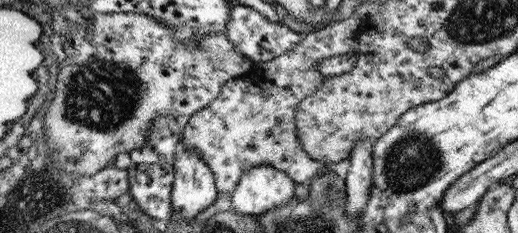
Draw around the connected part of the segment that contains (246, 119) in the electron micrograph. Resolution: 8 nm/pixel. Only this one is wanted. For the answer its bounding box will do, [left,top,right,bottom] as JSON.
[182,16,360,195]

